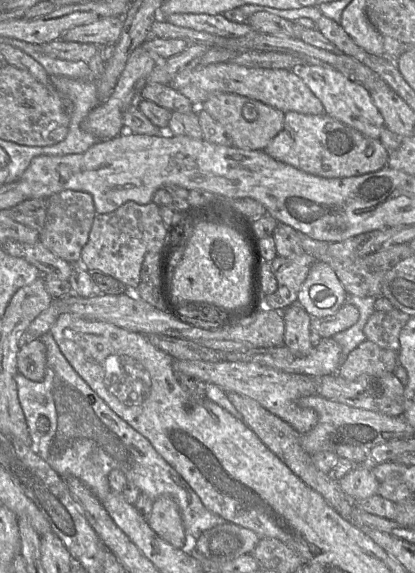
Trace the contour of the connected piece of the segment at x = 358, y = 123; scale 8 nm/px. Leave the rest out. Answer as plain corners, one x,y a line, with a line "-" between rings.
302,62
292,70
321,101
327,115
356,129
367,137
379,139
380,133
385,127
384,118
374,105
370,92
365,87
327,66

